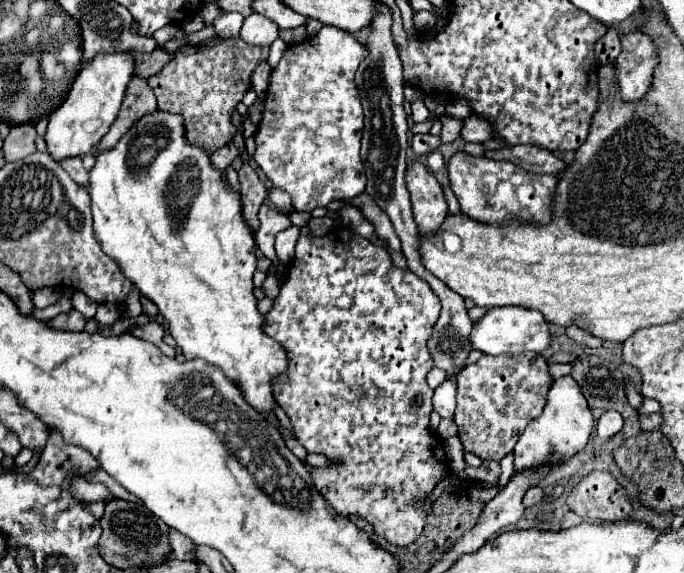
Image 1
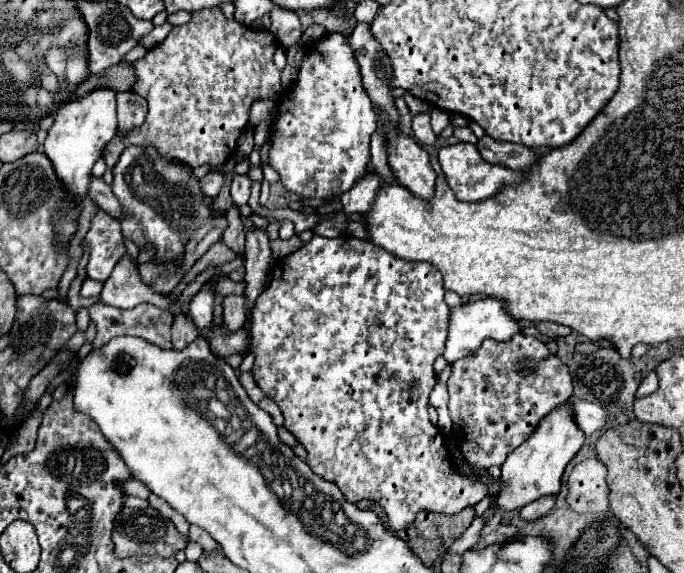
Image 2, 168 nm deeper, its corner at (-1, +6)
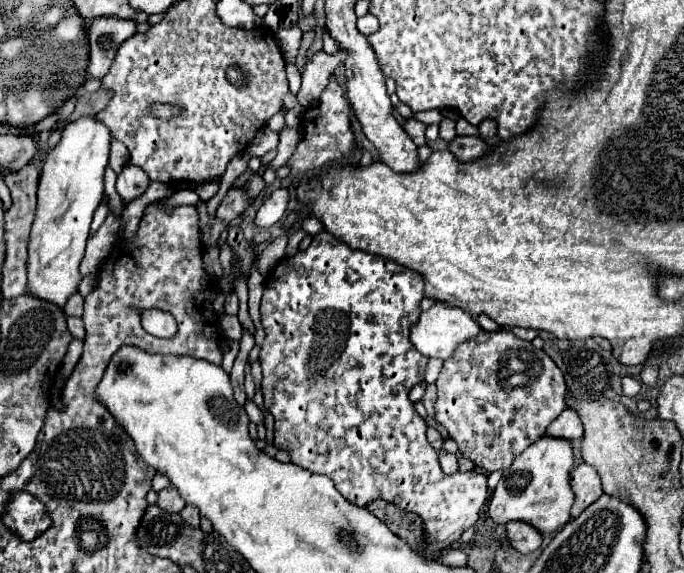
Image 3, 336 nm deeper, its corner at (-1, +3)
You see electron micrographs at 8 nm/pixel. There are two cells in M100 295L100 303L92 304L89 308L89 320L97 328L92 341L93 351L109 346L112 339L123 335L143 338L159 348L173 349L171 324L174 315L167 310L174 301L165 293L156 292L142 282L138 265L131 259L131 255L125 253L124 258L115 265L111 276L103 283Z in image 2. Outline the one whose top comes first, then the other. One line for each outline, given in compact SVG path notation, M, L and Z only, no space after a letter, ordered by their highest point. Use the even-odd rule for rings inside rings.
M128 253L115 265L111 276L103 283L100 295L100 303L122 309L136 309L139 304L148 303L168 310L174 302L165 293L156 292L142 282L138 265Z
M95 303L90 305L89 320L95 324L97 328L95 339L92 341L92 350L99 351L102 347L107 347L111 344L112 339L117 336L134 336L143 338L150 344L155 344L159 348L173 349L171 343L171 327L173 324L174 315L167 310L160 310L153 304L142 303L136 309L122 309L108 306L105 303Z

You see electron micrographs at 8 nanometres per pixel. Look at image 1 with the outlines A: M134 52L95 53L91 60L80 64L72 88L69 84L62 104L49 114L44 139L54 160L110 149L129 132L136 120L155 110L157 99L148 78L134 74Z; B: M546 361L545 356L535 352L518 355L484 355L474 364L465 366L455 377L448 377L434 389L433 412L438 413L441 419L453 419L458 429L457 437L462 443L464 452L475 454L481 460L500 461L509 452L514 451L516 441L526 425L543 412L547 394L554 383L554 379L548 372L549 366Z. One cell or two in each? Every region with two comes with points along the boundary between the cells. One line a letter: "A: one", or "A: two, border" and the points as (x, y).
A: two, border (135, 75), (127, 84), (117, 116), (100, 138), (95, 147), (96, 149)
B: two, border (455, 377), (456, 404), (453, 418)

